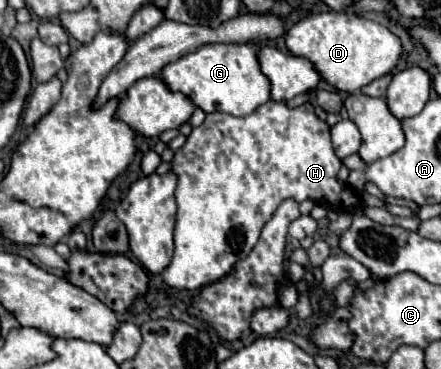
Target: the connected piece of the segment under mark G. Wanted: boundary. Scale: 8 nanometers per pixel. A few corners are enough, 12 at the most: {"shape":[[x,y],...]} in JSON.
{"shape":[[207,44],[159,74],[205,114],[269,100],[255,44]]}

